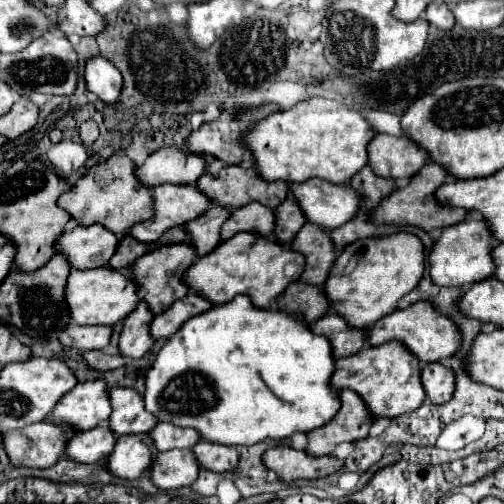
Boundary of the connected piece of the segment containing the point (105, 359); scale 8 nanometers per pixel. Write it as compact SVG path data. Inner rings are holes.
M86 351L84 359L90 363L90 367L100 369L100 371L108 371L108 369L118 369L126 365L126 359L116 353L116 355L106 355L102 351Z

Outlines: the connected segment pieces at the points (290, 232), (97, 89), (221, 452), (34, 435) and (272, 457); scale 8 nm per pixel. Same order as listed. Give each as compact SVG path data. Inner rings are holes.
M286 199L280 207L276 207L276 239L280 239L280 243L292 243L292 239L296 237L296 233L304 227L306 219L304 213L300 211L300 207L296 207L296 199Z
M92 57L86 61L84 69L86 89L100 97L104 103L116 103L120 99L122 89L122 75L118 69L114 69L112 63L104 57Z
M204 439L198 441L196 447L192 447L192 451L198 463L214 473L234 471L240 459L240 453L236 451L236 447L220 447L220 443L204 443Z
M40 421L24 429L6 431L4 445L12 465L22 467L52 467L66 451L66 425Z
M290 445L272 447L264 453L264 463L268 469L276 471L282 481L296 481L296 479L320 479L332 475L344 467L344 459L324 455L308 455L306 451L296 451Z

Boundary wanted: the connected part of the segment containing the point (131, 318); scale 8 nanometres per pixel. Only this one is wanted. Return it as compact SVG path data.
M142 299L136 311L132 311L132 315L128 315L128 319L124 321L124 331L120 335L120 353L124 357L138 359L152 349L154 339L152 339L152 333L148 331L152 319L154 315L148 303L144 303Z

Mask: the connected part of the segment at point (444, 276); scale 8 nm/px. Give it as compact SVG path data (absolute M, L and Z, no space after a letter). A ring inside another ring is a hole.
M468 219L458 225L446 227L442 237L430 251L430 275L436 285L454 285L454 287L470 287L480 279L488 279L496 271L496 263L492 263L492 251L496 247L496 239L492 239L492 231L488 231L488 223L484 219Z

